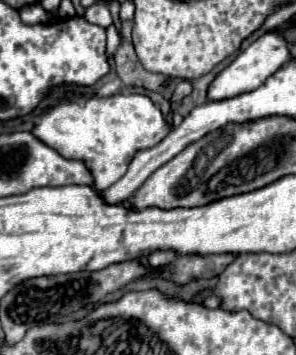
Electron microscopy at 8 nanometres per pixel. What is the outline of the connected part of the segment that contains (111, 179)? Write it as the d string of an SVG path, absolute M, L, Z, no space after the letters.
M66 92L58 104L40 114L40 122L32 128L34 136L64 158L82 160L92 172L94 184L100 192L126 174L128 164L138 150L156 146L168 132L170 126L166 124L160 108L148 96L122 92L108 98L90 96L84 104L80 104L80 96L76 92Z

